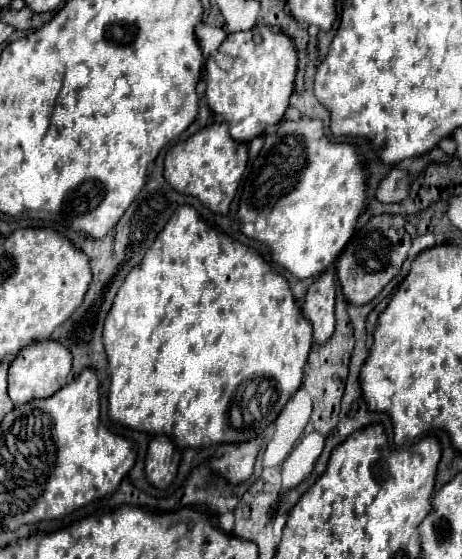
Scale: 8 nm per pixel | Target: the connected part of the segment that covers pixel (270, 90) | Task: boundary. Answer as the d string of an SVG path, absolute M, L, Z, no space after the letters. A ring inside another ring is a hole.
M258 24L246 32L228 34L218 52L230 56L232 64L230 68L220 68L214 56L208 58L206 98L212 112L230 124L230 134L234 140L248 142L284 118L290 96L294 92L298 52L294 42L284 32L264 24Z

